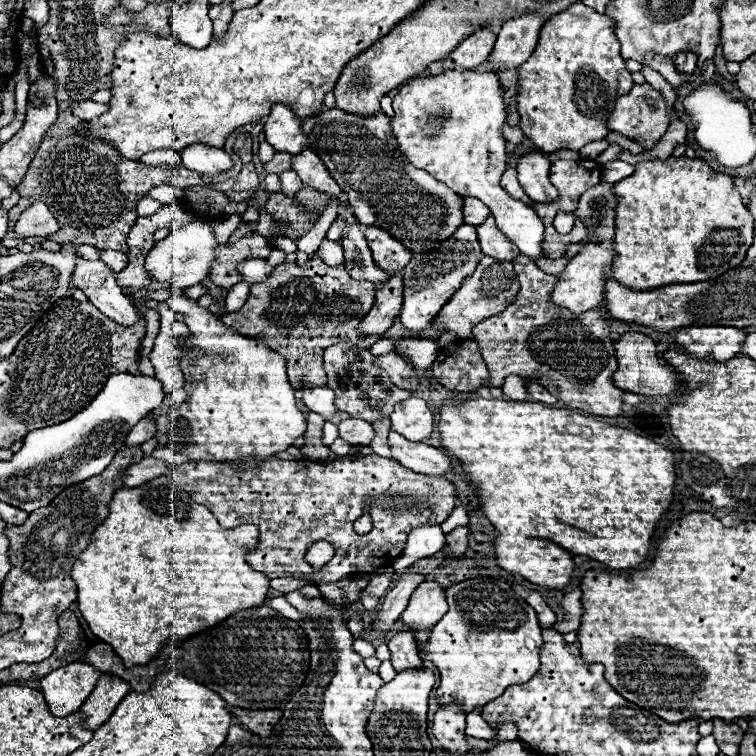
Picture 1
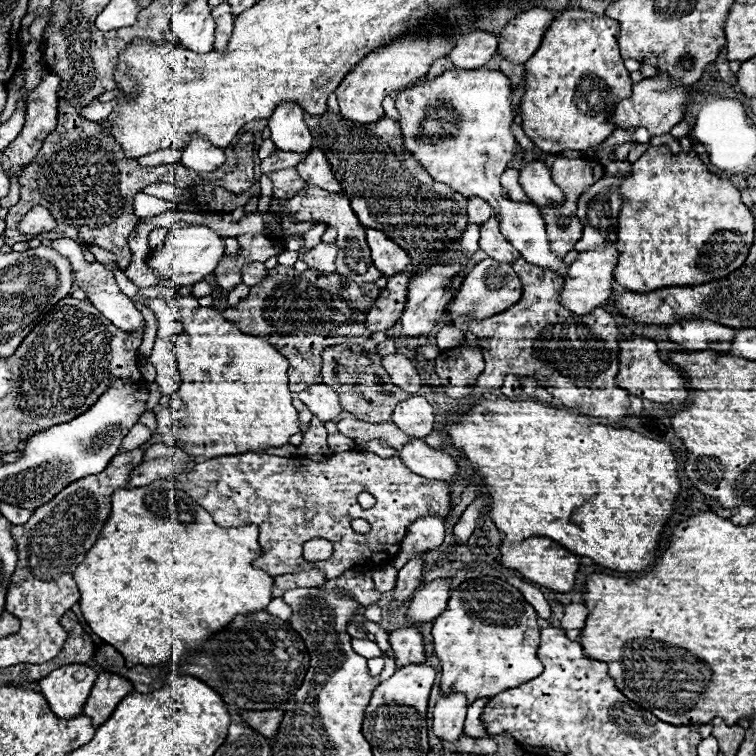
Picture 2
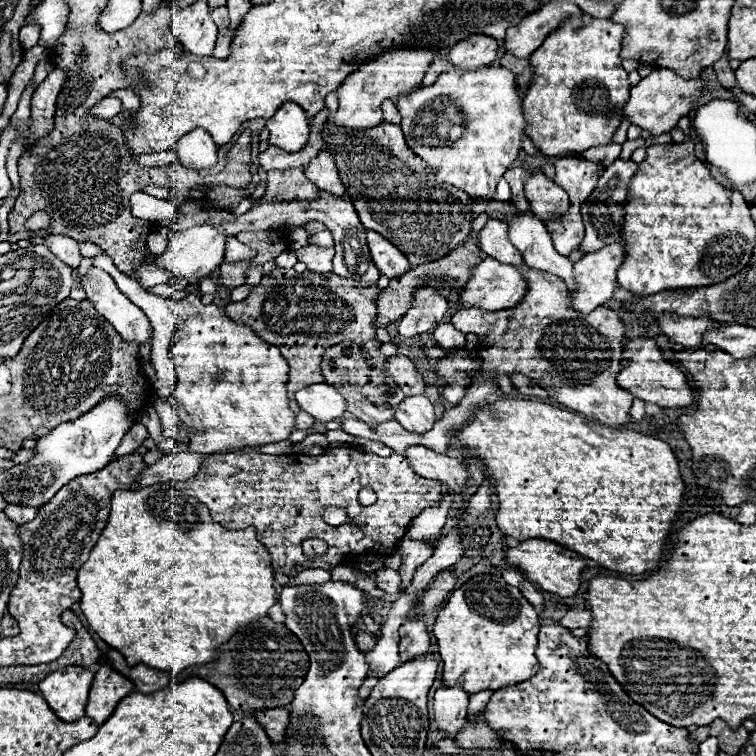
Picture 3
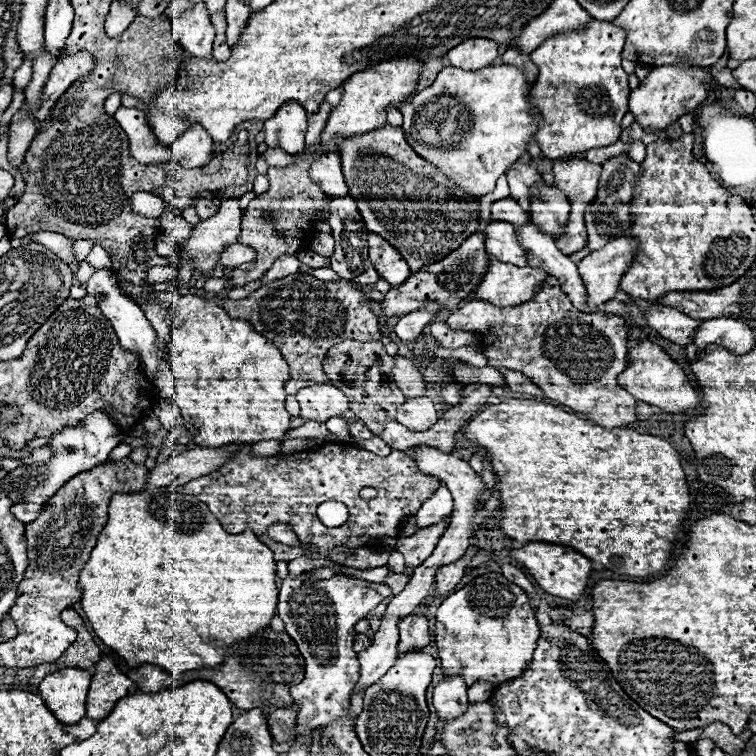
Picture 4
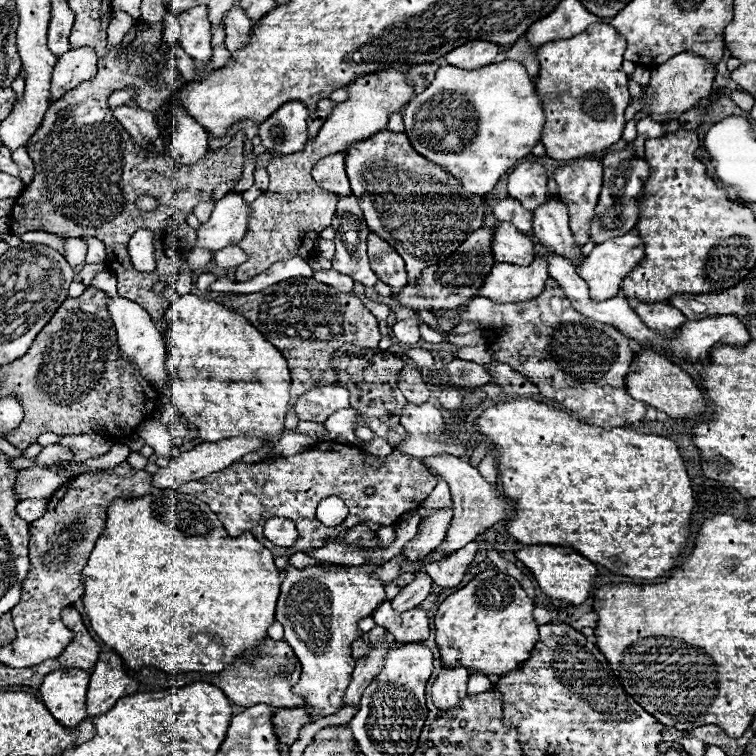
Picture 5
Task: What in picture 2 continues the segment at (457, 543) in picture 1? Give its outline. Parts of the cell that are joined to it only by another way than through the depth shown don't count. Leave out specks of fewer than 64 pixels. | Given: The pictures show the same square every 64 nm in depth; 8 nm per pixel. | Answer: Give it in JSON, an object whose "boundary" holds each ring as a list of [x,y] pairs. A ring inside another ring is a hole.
{"boundary":[[[480,494],[480,496],[476,496],[474,502],[462,512],[458,524],[454,526],[454,538],[456,538],[458,544],[464,544],[464,542],[472,536],[472,532],[474,532],[474,528],[476,528],[476,522],[478,522],[478,516],[480,516],[482,508],[486,508],[486,506],[488,506],[486,494]]]}

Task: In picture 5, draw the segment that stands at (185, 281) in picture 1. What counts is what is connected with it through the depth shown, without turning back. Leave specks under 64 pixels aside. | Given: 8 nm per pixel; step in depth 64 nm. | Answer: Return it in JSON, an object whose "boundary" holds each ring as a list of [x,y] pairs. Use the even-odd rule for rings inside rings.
{"boundary":[[[228,192],[224,198],[216,200],[210,220],[200,224],[196,246],[216,252],[224,246],[238,244],[248,230],[248,220],[250,206],[242,200],[242,194]]]}

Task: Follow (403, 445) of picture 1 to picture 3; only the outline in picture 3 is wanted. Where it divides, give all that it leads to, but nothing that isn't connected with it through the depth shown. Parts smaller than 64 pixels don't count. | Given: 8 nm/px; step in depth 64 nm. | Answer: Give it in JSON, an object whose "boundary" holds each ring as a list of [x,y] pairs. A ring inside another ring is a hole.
{"boundary":[[[412,446],[404,452],[416,474],[448,484],[454,494],[464,494],[470,484],[470,472],[462,462],[446,454],[438,454],[426,446]]]}

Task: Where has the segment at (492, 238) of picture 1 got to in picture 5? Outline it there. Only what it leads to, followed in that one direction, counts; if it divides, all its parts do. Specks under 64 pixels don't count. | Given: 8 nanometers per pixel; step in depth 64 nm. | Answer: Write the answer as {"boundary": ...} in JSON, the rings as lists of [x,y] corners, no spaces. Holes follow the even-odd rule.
{"boundary":[[[510,222],[496,224],[496,236],[492,240],[492,248],[498,262],[530,264],[534,260],[532,236],[518,232]]]}

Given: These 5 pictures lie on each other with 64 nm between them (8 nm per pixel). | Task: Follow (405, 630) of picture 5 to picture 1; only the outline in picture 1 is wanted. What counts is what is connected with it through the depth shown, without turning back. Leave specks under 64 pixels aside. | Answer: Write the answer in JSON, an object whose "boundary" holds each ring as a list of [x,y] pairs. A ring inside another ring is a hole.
{"boundary":[[[398,632],[392,638],[388,638],[388,648],[392,652],[392,666],[396,668],[396,672],[404,670],[404,668],[418,668],[422,666],[422,658],[418,654],[418,646],[416,646],[416,638],[414,632]]]}

